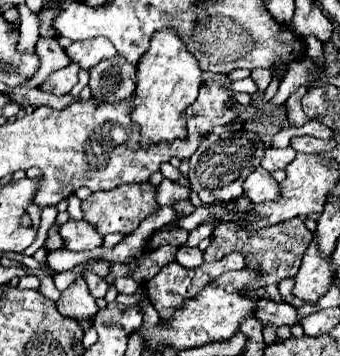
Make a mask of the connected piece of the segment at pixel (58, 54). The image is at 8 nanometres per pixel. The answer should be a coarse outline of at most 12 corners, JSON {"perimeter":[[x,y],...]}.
{"perimeter":[[39,38],[39,70],[23,86],[37,87],[69,56],[55,38]]}

